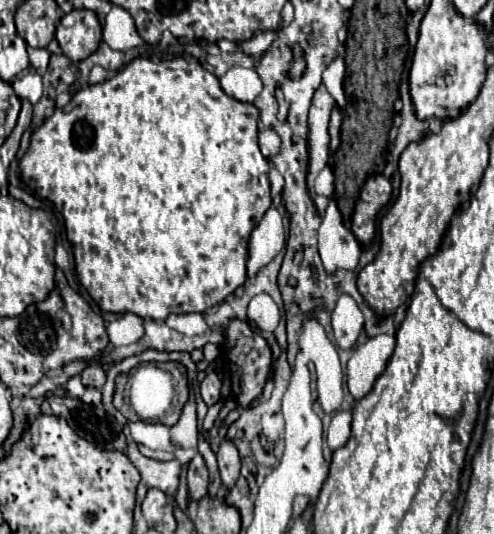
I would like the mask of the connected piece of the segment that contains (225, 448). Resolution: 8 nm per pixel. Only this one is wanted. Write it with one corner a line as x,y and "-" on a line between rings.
231,440
221,442
219,452
217,452
217,462
219,462
221,486
225,492
229,492
235,486
235,482
239,478
239,470
241,470
241,458
239,458
239,452

